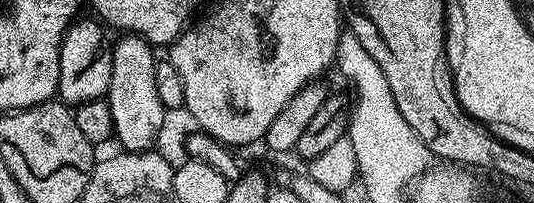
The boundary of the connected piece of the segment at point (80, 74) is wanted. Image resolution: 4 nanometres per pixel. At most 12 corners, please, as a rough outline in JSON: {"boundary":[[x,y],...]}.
{"boundary":[[95,17],[69,26],[58,98],[69,108],[103,99],[114,42]]}

